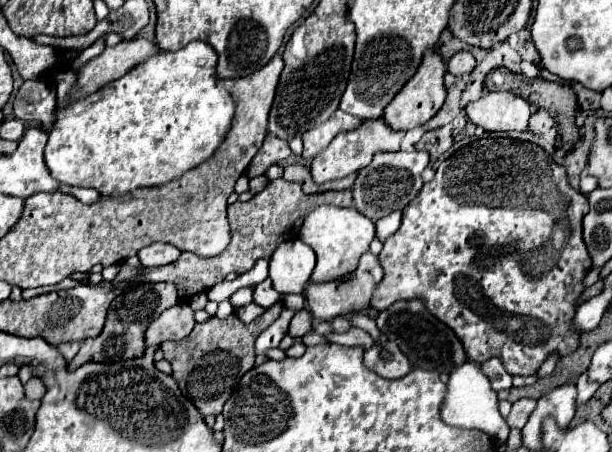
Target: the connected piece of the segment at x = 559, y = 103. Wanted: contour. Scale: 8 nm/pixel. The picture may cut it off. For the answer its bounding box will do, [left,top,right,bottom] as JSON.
[485,69,579,149]

